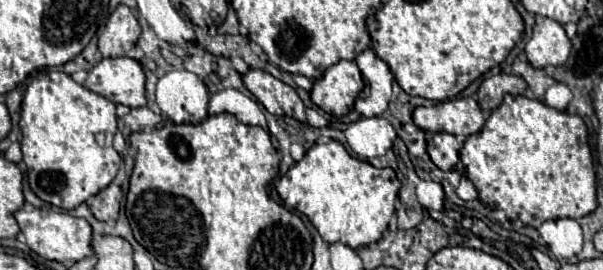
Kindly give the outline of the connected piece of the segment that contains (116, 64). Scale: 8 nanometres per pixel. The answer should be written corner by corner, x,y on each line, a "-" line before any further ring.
103,58
89,72
85,86
129,108
145,106
145,72
141,62
133,58

